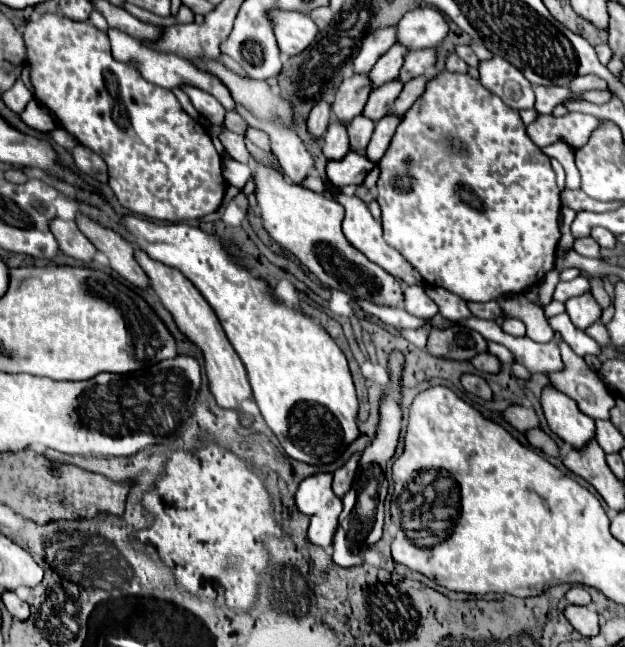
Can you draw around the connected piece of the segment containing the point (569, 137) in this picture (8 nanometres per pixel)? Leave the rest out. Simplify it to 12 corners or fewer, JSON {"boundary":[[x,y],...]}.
{"boundary":[[572,112],[540,114],[526,132],[540,148],[566,142],[578,150],[600,120]]}

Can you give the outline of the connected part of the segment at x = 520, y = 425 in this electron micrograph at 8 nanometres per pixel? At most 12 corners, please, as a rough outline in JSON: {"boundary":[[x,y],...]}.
{"boundary":[[508,406],[504,422],[520,432],[538,428],[536,412],[526,406]]}

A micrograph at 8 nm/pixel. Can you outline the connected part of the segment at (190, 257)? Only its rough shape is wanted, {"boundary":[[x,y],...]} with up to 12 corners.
{"boundary":[[126,216],[214,308],[292,460],[360,436],[346,356],[216,236]]}

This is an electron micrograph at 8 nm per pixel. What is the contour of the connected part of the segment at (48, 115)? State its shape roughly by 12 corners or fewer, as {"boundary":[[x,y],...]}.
{"boundary":[[30,100],[20,120],[30,128],[48,132],[56,128],[52,112]]}

